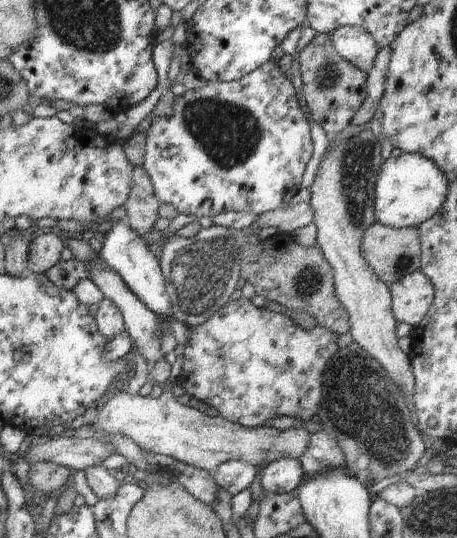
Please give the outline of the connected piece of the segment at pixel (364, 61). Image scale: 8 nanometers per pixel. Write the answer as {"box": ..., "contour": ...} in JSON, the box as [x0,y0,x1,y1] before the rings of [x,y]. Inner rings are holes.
{"box":[329,27,380,74],"contour":[[[340,27],[329,37],[341,57],[367,74],[380,50],[369,32],[360,27]]]}

